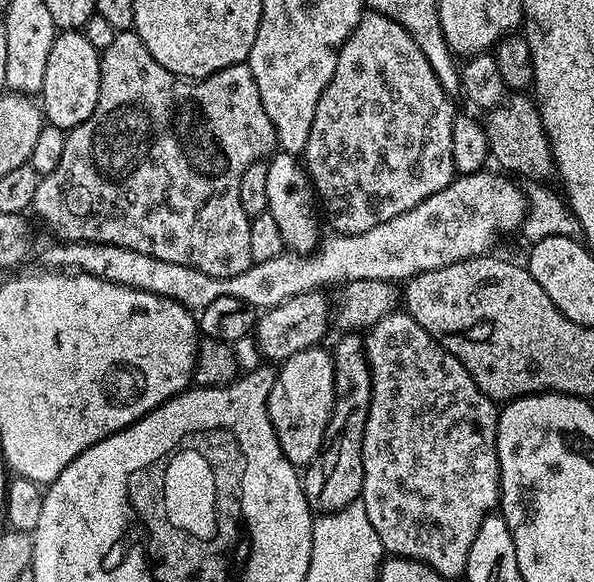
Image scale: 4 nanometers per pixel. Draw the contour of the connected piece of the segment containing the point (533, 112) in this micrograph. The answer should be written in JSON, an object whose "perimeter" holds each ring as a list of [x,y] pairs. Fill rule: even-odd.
{"perimeter":[[[512,95],[503,101],[496,109],[487,110],[488,121],[483,122],[484,130],[488,136],[488,151],[493,162],[501,165],[499,168],[505,174],[517,175],[521,173],[528,181],[547,182],[548,176],[556,173],[556,161],[552,158],[552,142],[549,141],[546,131],[542,127],[542,115],[535,100],[528,95]]]}

